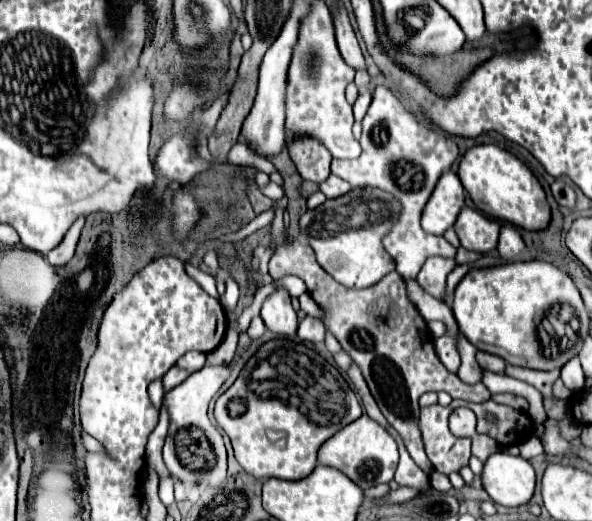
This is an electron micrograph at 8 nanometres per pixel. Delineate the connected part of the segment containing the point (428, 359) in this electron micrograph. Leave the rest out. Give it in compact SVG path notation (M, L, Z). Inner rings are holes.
M298 239L284 243L274 251L270 259L270 275L272 279L296 275L308 285L308 293L312 295L312 299L316 299L316 303L326 309L324 317L326 329L334 333L342 349L362 369L364 379L380 411L404 439L410 457L422 471L432 473L434 469L424 453L418 419L408 419L408 409L420 409L418 399L426 391L446 391L448 395L452 395L452 399L464 399L472 403L488 401L490 391L482 383L476 385L462 383L458 375L452 375L442 365L442 361L434 351L434 343L424 319L418 315L416 307L406 297L404 279L396 271L392 271L368 289L348 289L338 281L334 281L316 263L312 247Z

